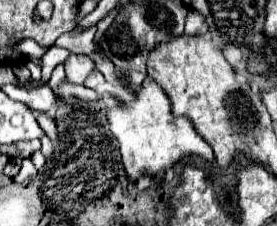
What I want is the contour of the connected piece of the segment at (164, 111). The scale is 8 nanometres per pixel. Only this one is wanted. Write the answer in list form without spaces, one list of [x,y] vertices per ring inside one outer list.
[[[118,72],[122,82],[128,86],[132,94],[132,102],[118,100],[116,108],[108,110],[108,122],[110,130],[120,142],[120,154],[124,168],[132,180],[138,180],[142,172],[150,172],[154,178],[156,174],[164,174],[174,168],[178,162],[186,162],[188,158],[202,158],[206,162],[214,162],[212,148],[200,134],[196,134],[192,122],[188,118],[176,118],[172,114],[172,104],[170,98],[164,94],[164,90],[152,80],[146,78],[140,88],[134,88],[128,82],[128,76],[124,72]]]

